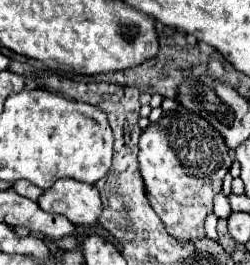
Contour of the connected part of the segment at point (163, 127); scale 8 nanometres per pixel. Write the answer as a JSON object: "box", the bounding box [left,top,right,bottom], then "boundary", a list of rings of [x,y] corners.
{"box":[139,111,233,241],"boundary":[[[191,111],[165,113],[139,137],[139,173],[147,199],[167,233],[179,241],[199,241],[205,237],[203,221],[213,213],[213,197],[221,193],[231,163],[233,159],[223,135]]]}

